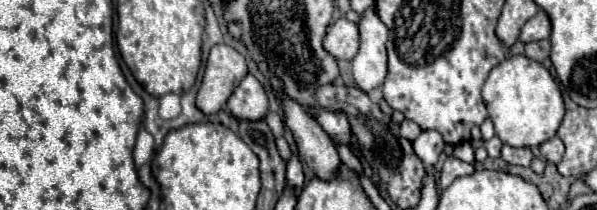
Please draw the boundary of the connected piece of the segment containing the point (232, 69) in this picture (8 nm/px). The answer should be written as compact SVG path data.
M216 44L210 50L206 62L206 72L204 72L202 86L198 90L196 106L206 116L220 112L226 106L232 90L240 84L240 80L246 74L248 68L244 56L226 44Z

